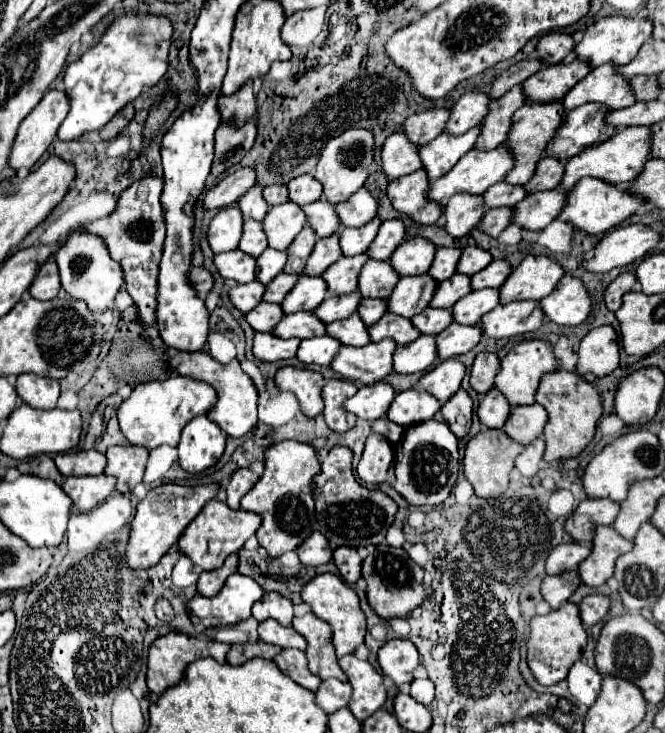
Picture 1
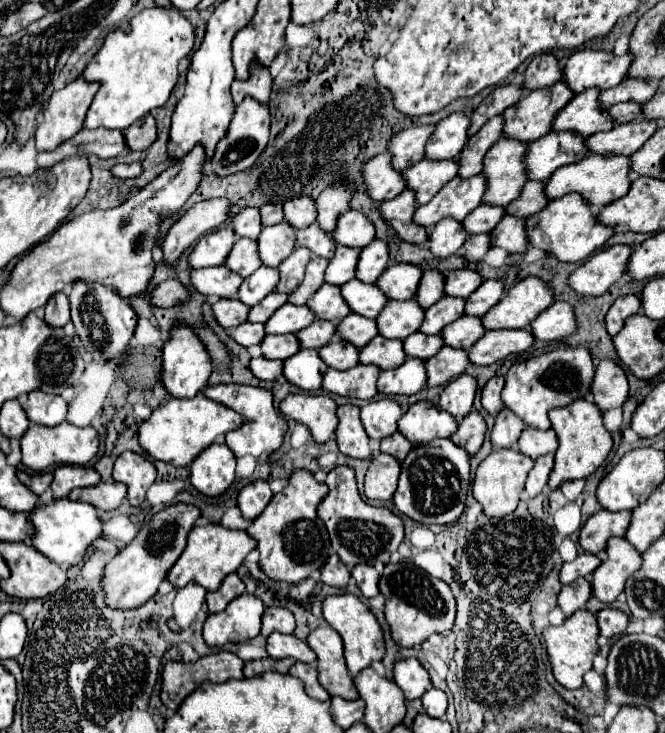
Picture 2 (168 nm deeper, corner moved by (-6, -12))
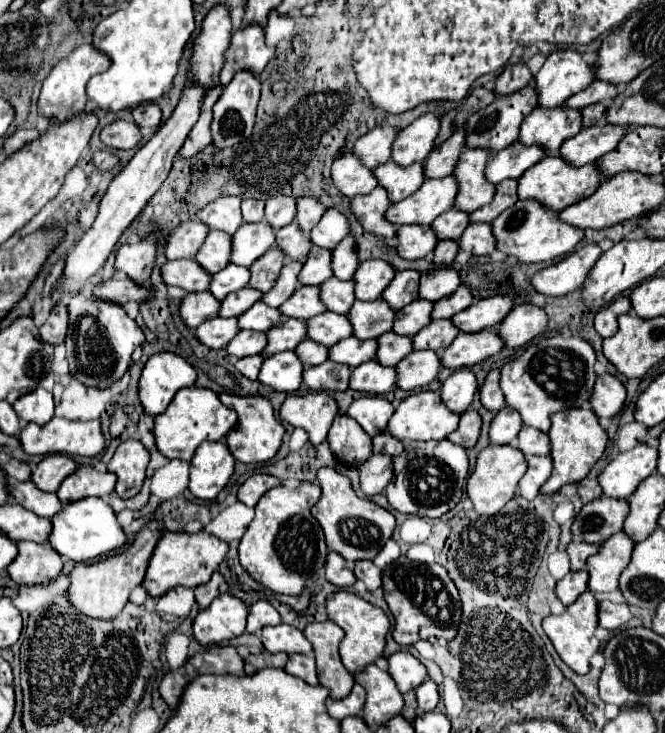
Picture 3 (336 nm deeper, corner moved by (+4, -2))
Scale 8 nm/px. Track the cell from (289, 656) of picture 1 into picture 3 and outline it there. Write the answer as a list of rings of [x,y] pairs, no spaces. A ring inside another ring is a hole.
[[[292,654],[286,668],[284,668],[288,674],[304,680],[306,684],[310,686],[318,686],[318,680],[316,680],[316,666],[314,666],[314,658],[312,656],[306,656],[306,654]]]

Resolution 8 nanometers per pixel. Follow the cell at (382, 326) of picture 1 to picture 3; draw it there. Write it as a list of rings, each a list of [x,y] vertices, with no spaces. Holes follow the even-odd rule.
[[[350,336],[330,348],[330,360],[356,368],[372,360],[376,356],[376,350],[378,350],[376,340],[358,340],[356,336]]]

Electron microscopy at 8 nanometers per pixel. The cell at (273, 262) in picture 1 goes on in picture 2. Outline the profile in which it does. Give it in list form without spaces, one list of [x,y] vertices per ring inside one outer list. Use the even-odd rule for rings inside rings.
[[[260,266],[252,276],[244,278],[244,284],[240,286],[240,292],[236,298],[240,302],[244,302],[246,306],[254,306],[266,294],[274,292],[276,284],[278,284],[278,270],[268,268],[268,266]]]

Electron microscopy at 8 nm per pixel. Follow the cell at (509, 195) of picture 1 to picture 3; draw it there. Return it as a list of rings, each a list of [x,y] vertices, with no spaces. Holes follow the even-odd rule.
[[[452,208],[444,214],[440,214],[434,222],[432,222],[432,228],[436,230],[438,238],[444,240],[444,238],[460,238],[462,236],[462,230],[470,224],[470,214],[468,212],[462,212],[458,208]]]

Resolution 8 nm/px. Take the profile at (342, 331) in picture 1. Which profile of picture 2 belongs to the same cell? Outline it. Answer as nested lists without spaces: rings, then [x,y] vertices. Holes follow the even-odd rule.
[[[334,338],[326,346],[322,346],[318,350],[318,356],[330,368],[336,368],[336,370],[348,370],[358,364],[358,348],[354,348],[352,344],[344,344],[338,338]]]

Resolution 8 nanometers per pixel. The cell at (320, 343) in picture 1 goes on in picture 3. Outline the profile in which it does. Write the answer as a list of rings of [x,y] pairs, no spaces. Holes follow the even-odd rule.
[[[278,352],[264,358],[258,380],[280,392],[294,392],[302,384],[304,366],[296,352]]]

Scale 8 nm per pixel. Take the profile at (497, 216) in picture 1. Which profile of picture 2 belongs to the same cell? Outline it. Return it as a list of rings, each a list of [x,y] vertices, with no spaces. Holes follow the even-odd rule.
[[[480,234],[480,236],[468,236],[464,242],[464,252],[462,256],[468,262],[480,262],[482,256],[488,252],[490,242],[488,242],[488,234]]]

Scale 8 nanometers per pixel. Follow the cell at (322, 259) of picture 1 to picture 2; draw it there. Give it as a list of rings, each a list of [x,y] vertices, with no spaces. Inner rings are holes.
[[[312,258],[310,264],[306,266],[306,276],[304,276],[302,284],[288,296],[288,302],[296,304],[296,306],[306,304],[306,300],[324,284],[324,268],[326,266],[328,266],[328,260]]]

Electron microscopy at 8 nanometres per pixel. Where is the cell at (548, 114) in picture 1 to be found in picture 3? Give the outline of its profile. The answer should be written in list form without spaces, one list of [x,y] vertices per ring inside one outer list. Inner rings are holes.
[[[474,148],[462,150],[454,170],[454,176],[458,178],[458,198],[454,202],[454,208],[474,212],[494,198],[496,186],[488,182],[484,176],[488,160],[490,152],[486,150],[474,150]]]

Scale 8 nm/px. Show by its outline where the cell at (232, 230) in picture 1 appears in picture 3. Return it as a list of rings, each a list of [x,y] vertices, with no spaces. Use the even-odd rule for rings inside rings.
[[[198,218],[186,222],[186,224],[180,224],[168,244],[166,244],[166,258],[168,260],[178,260],[178,258],[194,258],[196,252],[202,248],[206,236],[208,236],[210,228],[204,224],[204,222],[198,222]]]

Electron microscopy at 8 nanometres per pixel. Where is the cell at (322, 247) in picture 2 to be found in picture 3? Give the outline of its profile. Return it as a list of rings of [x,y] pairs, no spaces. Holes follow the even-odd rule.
[[[292,222],[290,226],[284,226],[276,232],[276,246],[282,248],[292,260],[306,262],[312,248],[312,240],[298,228],[296,222]]]

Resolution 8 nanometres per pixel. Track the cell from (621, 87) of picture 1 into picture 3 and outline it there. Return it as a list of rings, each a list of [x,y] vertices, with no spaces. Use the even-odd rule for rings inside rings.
[[[534,108],[522,122],[520,140],[526,146],[538,144],[548,154],[558,150],[566,138],[576,136],[582,130],[582,116],[576,108]]]

